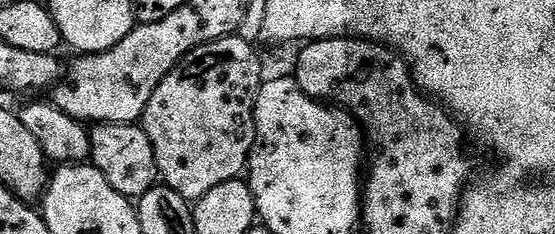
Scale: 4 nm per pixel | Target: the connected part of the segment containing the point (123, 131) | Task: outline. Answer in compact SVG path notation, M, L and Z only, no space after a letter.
M99 123L89 128L90 157L89 162L116 189L116 193L137 201L144 193L148 193L159 182L160 176L156 165L156 153L152 149L152 141L148 141L148 133L141 125L133 123Z

